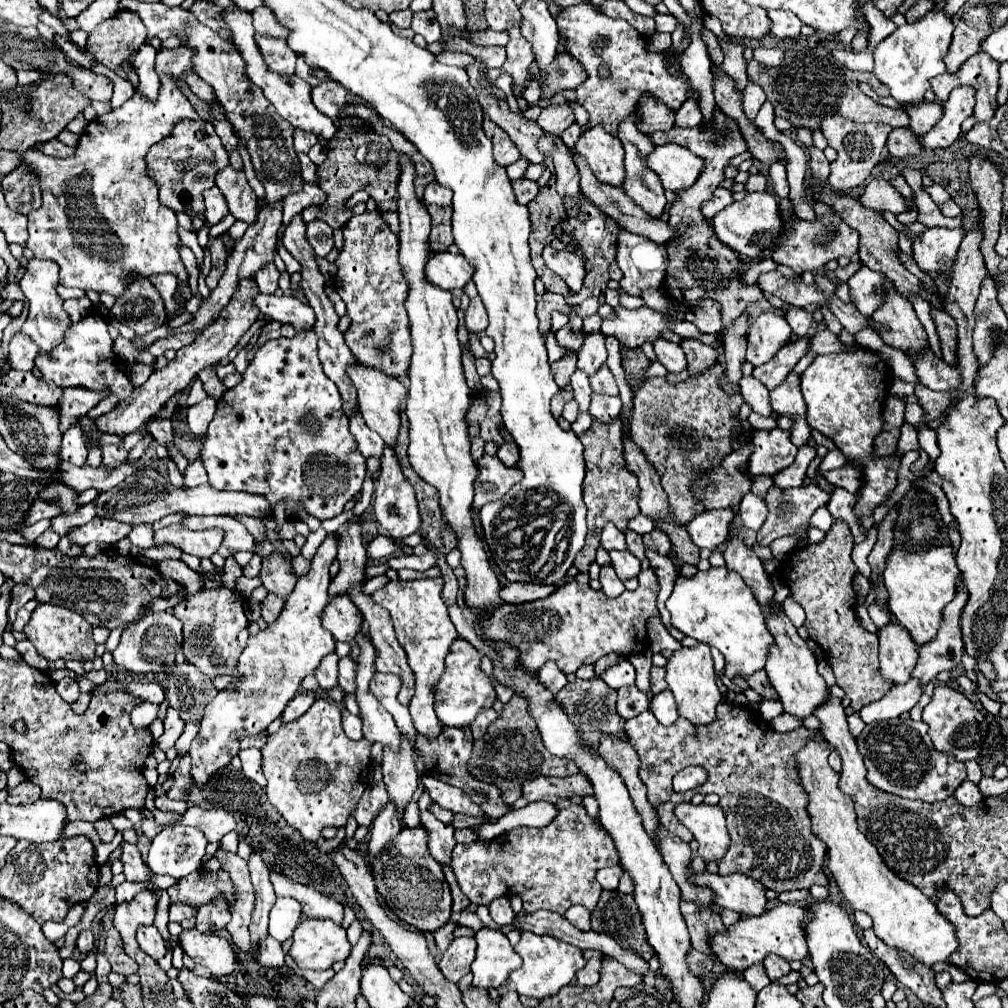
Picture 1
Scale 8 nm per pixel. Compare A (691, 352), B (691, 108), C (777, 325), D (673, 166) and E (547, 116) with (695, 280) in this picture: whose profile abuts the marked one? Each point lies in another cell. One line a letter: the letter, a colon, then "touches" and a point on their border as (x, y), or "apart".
A: apart
B: touches (685, 128)
C: touches (768, 310)
D: touches (691, 152)
E: apart

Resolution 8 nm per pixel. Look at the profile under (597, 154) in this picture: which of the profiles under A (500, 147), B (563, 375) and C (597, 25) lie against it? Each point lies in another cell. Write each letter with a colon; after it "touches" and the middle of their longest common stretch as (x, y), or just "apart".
A: apart
B: apart
C: touches (603, 128)

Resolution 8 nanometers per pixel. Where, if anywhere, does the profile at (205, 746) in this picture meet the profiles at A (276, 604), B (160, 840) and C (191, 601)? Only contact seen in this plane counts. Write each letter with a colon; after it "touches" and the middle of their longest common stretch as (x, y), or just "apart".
A: touches (279, 613)
B: apart
C: touches (236, 662)

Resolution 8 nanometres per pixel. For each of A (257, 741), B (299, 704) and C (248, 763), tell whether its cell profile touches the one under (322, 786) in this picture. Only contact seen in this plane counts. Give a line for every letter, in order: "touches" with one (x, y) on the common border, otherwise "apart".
A: touches (265, 743)
B: touches (302, 714)
C: touches (261, 769)

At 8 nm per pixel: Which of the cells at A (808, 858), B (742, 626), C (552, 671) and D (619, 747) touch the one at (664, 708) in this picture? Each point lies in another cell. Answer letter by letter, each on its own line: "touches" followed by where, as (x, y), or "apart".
A: touches (660, 722)
B: apart
C: apart
D: apart

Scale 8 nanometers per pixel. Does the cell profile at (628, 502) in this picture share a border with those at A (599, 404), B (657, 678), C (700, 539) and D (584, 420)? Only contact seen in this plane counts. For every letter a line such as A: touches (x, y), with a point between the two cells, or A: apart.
A: touches (603, 421)
B: apart
C: apart
D: touches (587, 429)

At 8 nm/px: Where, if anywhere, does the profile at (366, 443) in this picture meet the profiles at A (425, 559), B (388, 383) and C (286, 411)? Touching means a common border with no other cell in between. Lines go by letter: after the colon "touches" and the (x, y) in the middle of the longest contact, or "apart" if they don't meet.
A: apart
B: touches (367, 425)
C: touches (354, 439)

